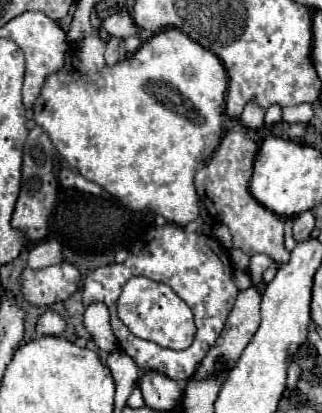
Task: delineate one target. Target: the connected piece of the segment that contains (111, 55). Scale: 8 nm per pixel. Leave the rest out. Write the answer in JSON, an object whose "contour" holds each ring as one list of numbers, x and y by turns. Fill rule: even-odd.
{"contour":[[112,37,108,43,106,43,106,53,104,53,104,61,106,61,106,65,114,65,114,63,118,63,118,39,116,37]]}

